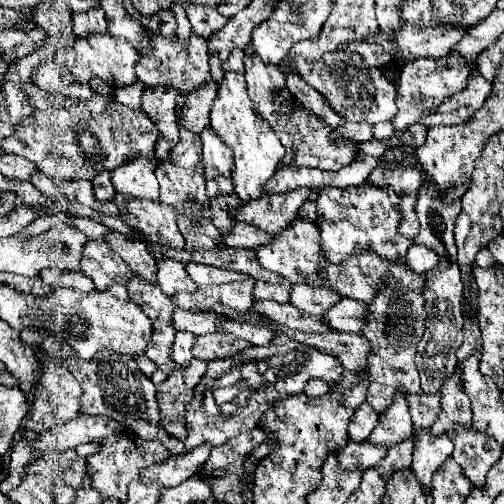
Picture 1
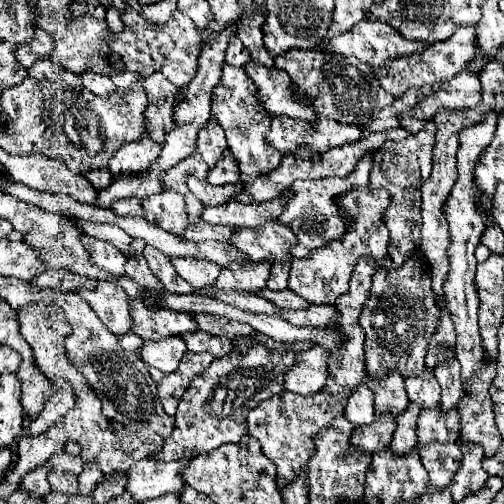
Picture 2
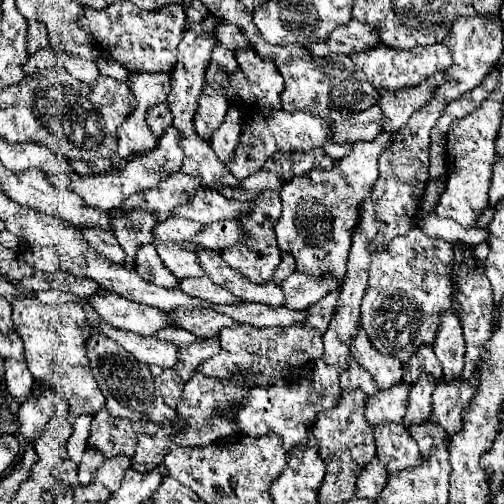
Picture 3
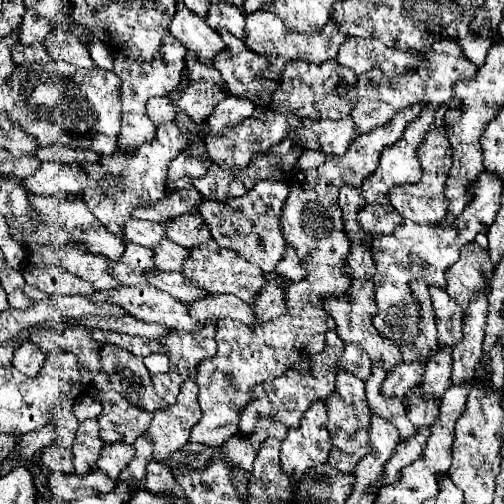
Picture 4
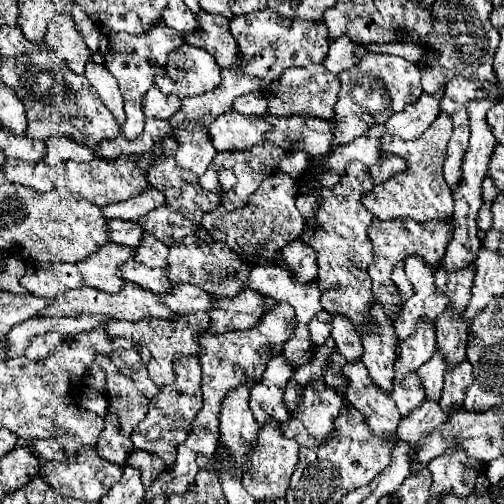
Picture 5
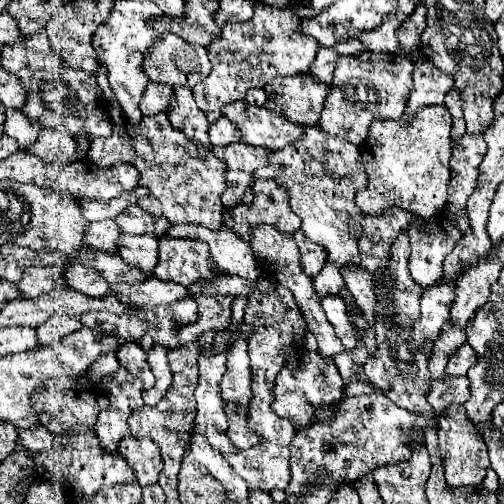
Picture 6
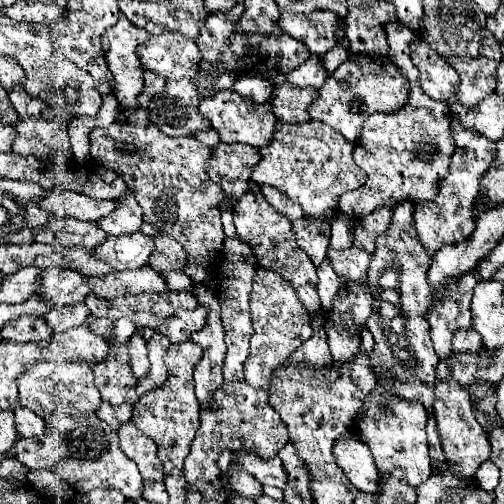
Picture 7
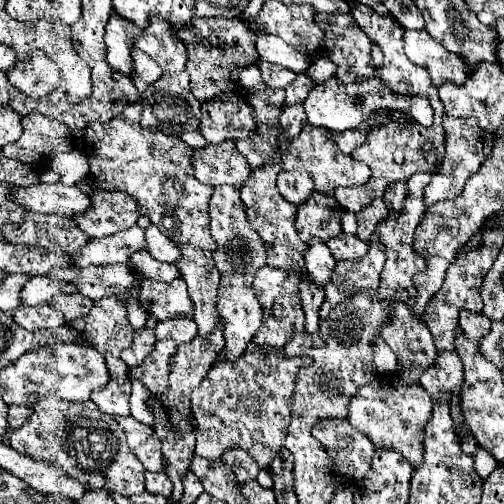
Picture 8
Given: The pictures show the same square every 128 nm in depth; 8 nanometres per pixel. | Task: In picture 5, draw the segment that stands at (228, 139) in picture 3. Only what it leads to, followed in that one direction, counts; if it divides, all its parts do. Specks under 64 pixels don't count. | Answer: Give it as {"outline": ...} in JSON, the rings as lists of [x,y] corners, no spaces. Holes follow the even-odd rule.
{"outline":[[[252,92],[248,96],[240,96],[234,102],[236,112],[254,112],[254,114],[264,114],[266,112],[266,100],[262,92]]]}

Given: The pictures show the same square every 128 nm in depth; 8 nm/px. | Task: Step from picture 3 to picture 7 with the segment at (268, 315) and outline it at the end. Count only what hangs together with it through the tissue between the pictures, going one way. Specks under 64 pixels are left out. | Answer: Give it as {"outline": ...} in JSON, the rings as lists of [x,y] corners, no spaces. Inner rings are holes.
{"outline":[[[150,266],[138,268],[138,270],[124,270],[124,272],[112,272],[104,278],[88,278],[88,286],[92,294],[98,298],[112,300],[116,296],[124,294],[136,294],[136,292],[166,292],[166,284],[160,278],[156,270]]]}

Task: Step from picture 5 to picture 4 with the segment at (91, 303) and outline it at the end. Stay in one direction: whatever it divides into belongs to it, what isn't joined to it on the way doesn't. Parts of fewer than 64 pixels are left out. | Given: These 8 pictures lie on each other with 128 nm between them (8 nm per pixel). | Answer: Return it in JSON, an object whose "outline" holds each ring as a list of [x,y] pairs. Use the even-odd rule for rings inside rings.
{"outline":[[[150,284],[144,286],[124,286],[110,292],[92,292],[86,296],[90,302],[108,302],[124,308],[130,316],[144,320],[144,322],[158,322],[162,326],[174,330],[196,332],[202,324],[188,316],[188,306],[172,300],[166,292],[152,288]]]}

